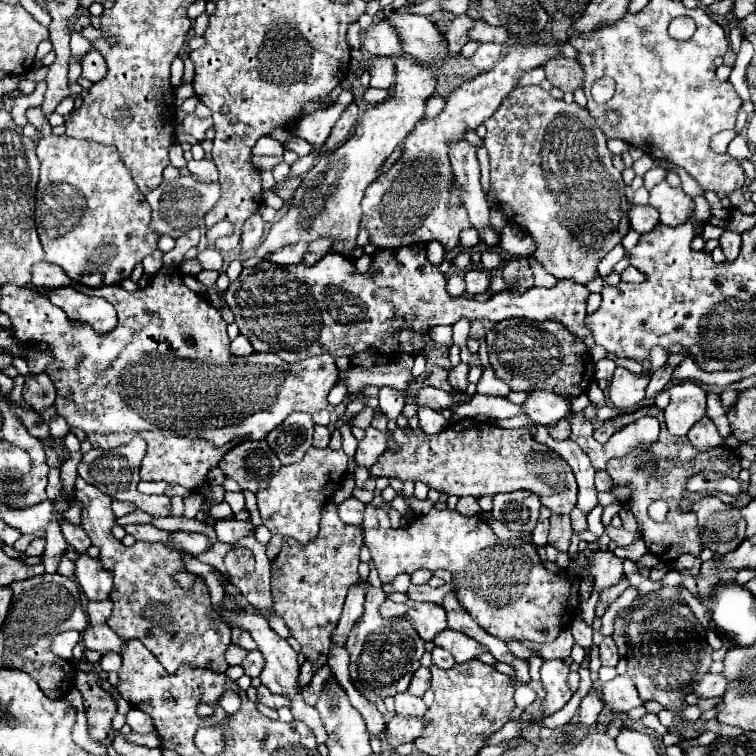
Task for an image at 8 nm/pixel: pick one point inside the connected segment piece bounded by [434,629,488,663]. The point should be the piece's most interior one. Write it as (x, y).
(463, 648)

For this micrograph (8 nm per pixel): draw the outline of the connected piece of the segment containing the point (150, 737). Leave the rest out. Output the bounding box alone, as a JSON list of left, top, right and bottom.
[126,731,160,749]

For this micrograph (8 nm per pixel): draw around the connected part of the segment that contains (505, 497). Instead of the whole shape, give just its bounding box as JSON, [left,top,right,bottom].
[492,491,540,533]

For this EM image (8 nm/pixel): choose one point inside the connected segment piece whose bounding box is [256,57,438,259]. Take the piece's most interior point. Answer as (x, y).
(327, 204)

